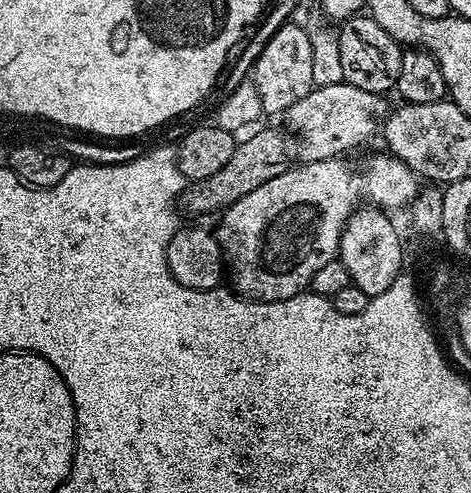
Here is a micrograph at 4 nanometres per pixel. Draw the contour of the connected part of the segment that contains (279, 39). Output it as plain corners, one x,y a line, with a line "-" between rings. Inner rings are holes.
296,23
279,27
275,35
271,35
267,47
263,47
259,59
253,64
251,80
255,91
259,91
262,114
283,115
291,107
291,103
299,103
299,99
303,99
303,95
307,95
315,85
313,41
309,38
308,31

